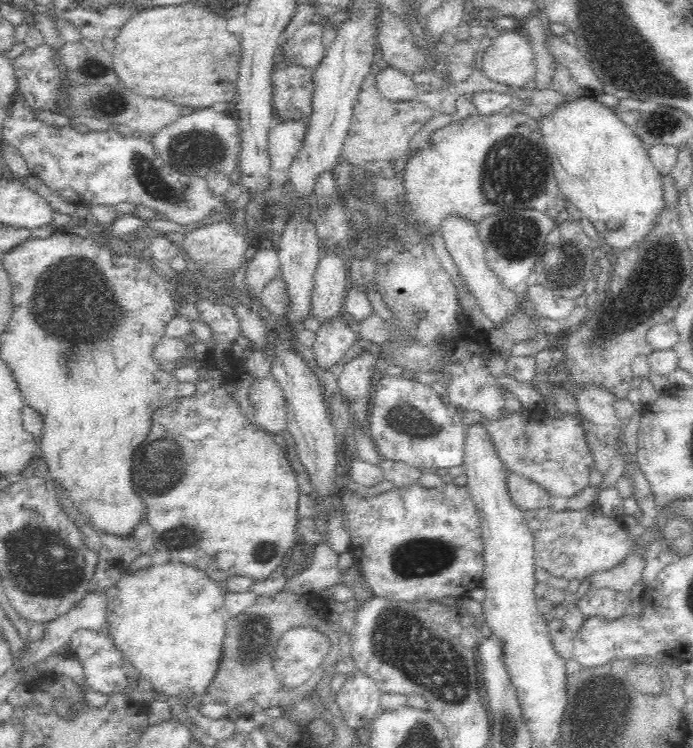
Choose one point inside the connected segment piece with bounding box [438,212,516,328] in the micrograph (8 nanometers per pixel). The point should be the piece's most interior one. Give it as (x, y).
(496, 301)

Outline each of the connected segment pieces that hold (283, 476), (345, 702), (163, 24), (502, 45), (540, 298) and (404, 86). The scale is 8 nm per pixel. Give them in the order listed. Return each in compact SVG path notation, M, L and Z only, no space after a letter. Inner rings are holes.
M215 293L200 297L196 307L199 319L209 325L217 342L212 348L211 357L205 363L209 373L206 378L209 380L199 378L195 383L197 391L193 396L179 397L153 414L151 433L133 454L133 483L147 506L145 518L153 531L153 544L159 551L166 552L171 561L196 567L219 583L232 574L247 576L253 581L266 580L282 564L288 550L301 542L297 531L300 520L298 498L301 493L298 474L288 461L286 449L248 420L247 415L240 411L236 400L231 399L221 386L228 377L237 377L232 369L229 349L229 344L241 335L241 318L235 308Z
M354 670L348 673L336 696L338 706L342 706L345 728L356 732L360 728L368 727L380 712L380 694L376 682L370 680L362 671Z
M190 2L156 6L134 14L114 35L113 67L119 86L145 97L170 100L180 106L206 108L236 96L240 46L226 30L226 20Z
M520 28L501 30L491 45L482 51L481 72L490 80L506 86L522 86L526 80L535 78L533 50L525 32Z
M542 285L529 286L526 297L534 304L538 319L544 319L550 324L567 319L572 310L582 302L574 298L558 299L550 288Z
M388 65L382 70L375 69L377 91L392 102L412 100L418 93L416 83L411 79L410 74Z

